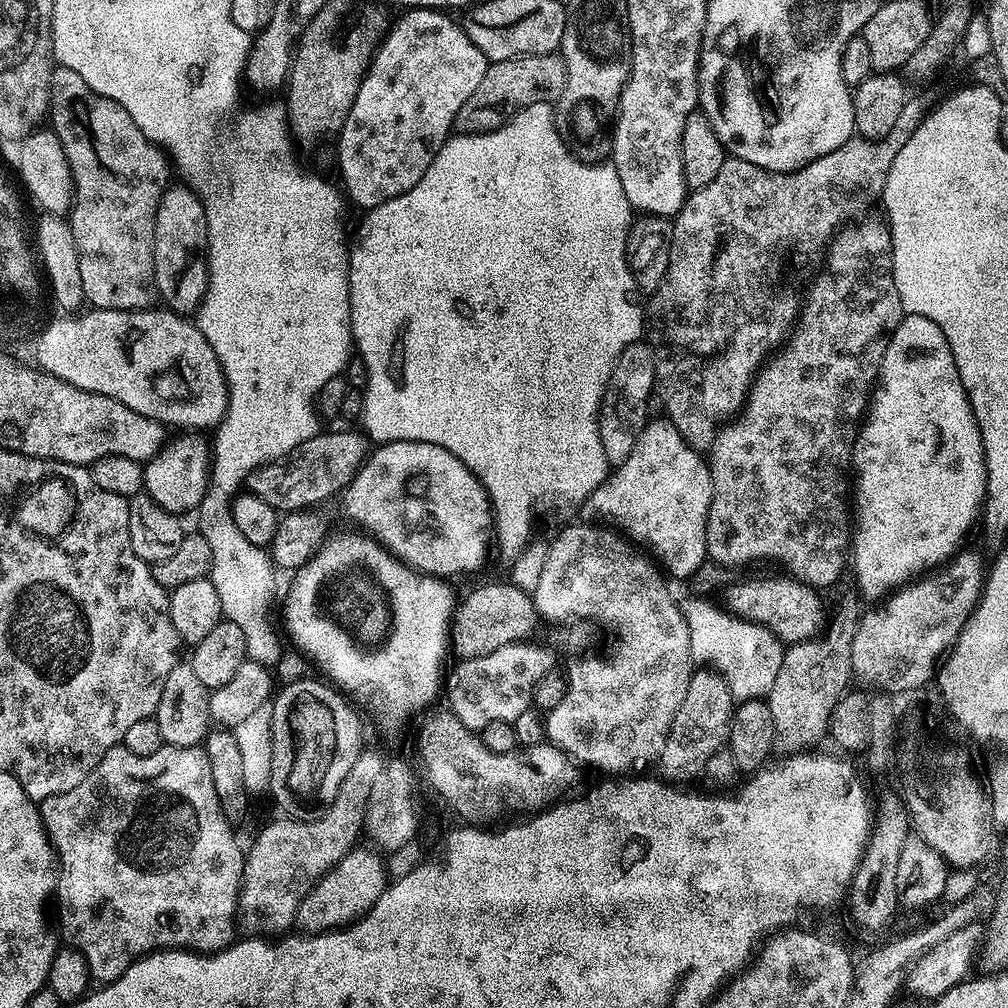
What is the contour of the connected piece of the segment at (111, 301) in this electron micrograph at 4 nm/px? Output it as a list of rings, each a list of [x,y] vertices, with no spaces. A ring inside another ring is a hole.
[[[57,67],[52,73],[50,127],[58,134],[72,171],[74,199],[70,223],[78,250],[78,270],[82,274],[85,301],[92,308],[123,312],[151,309],[155,305],[152,303],[158,300],[154,278],[156,215],[170,187],[168,179],[172,176],[172,170],[174,172],[169,153],[161,145],[148,140],[146,134],[134,126],[134,118],[130,118],[118,102],[90,90],[85,80],[69,68]]]

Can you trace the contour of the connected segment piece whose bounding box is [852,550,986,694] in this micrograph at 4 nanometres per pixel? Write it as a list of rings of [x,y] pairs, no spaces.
[[[957,551],[943,566],[895,589],[875,606],[869,607],[872,608],[869,612],[867,609],[861,615],[852,643],[852,668],[860,668],[860,672],[868,676],[865,685],[870,686],[874,680],[880,680],[880,686],[888,684],[885,692],[896,694],[896,680],[923,680],[927,685],[935,677],[938,661],[956,643],[958,634],[976,609],[980,594],[984,591],[986,560],[984,564],[984,556],[980,552],[964,551]]]

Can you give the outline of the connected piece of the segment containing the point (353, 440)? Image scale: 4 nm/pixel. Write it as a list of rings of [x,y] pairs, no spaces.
[[[317,431],[290,454],[253,470],[246,481],[247,491],[281,514],[300,514],[303,508],[312,508],[331,496],[339,497],[370,452],[369,441],[357,432]]]

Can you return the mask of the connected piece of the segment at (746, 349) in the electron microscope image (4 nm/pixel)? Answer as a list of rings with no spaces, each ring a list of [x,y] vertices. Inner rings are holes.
[[[854,134],[842,142],[838,150],[822,154],[822,158],[797,172],[769,172],[762,166],[754,166],[754,162],[728,158],[712,182],[689,191],[672,220],[670,262],[664,275],[666,288],[678,288],[678,294],[662,294],[666,300],[658,302],[674,338],[706,354],[708,362],[704,390],[700,396],[692,396],[698,400],[698,406],[692,408],[692,412],[682,408],[666,413],[667,419],[682,429],[685,437],[699,434],[700,419],[705,414],[720,420],[723,416],[735,417],[743,409],[756,373],[785,343],[802,311],[801,301],[792,300],[792,284],[802,283],[808,272],[817,271],[820,255],[822,260],[837,235],[835,232],[847,220],[859,221],[863,212],[881,203],[886,178],[890,166],[894,166],[894,158],[898,158],[898,150],[891,145],[888,134],[878,140]]]

